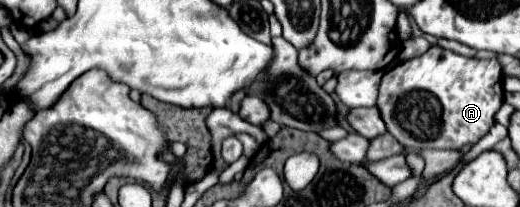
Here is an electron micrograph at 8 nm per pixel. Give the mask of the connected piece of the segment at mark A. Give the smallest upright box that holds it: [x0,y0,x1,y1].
[377,45,503,149]

